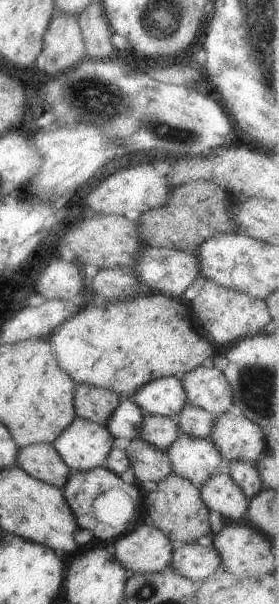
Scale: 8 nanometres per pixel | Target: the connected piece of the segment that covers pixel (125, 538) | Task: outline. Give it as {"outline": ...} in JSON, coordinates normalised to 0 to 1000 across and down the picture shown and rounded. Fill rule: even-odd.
{"outline":[[[527,861],[412,892],[391,907],[416,927],[473,950],[577,949],[609,939],[624,909],[606,891]]]}

